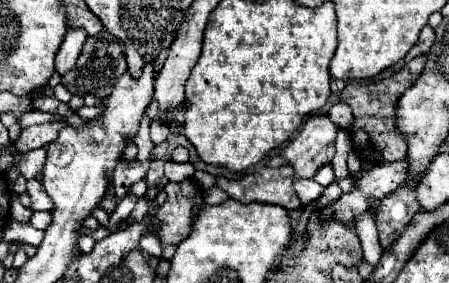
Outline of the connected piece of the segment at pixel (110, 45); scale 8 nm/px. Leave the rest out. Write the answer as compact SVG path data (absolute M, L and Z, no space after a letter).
M102 29L98 35L86 39L76 67L72 71L68 71L66 75L62 75L60 83L72 95L80 95L80 97L94 95L96 99L106 99L106 95L110 95L110 91L114 89L114 83L124 73L126 73L126 55L122 51L122 45L118 39L114 39L114 35L110 35L108 31Z

